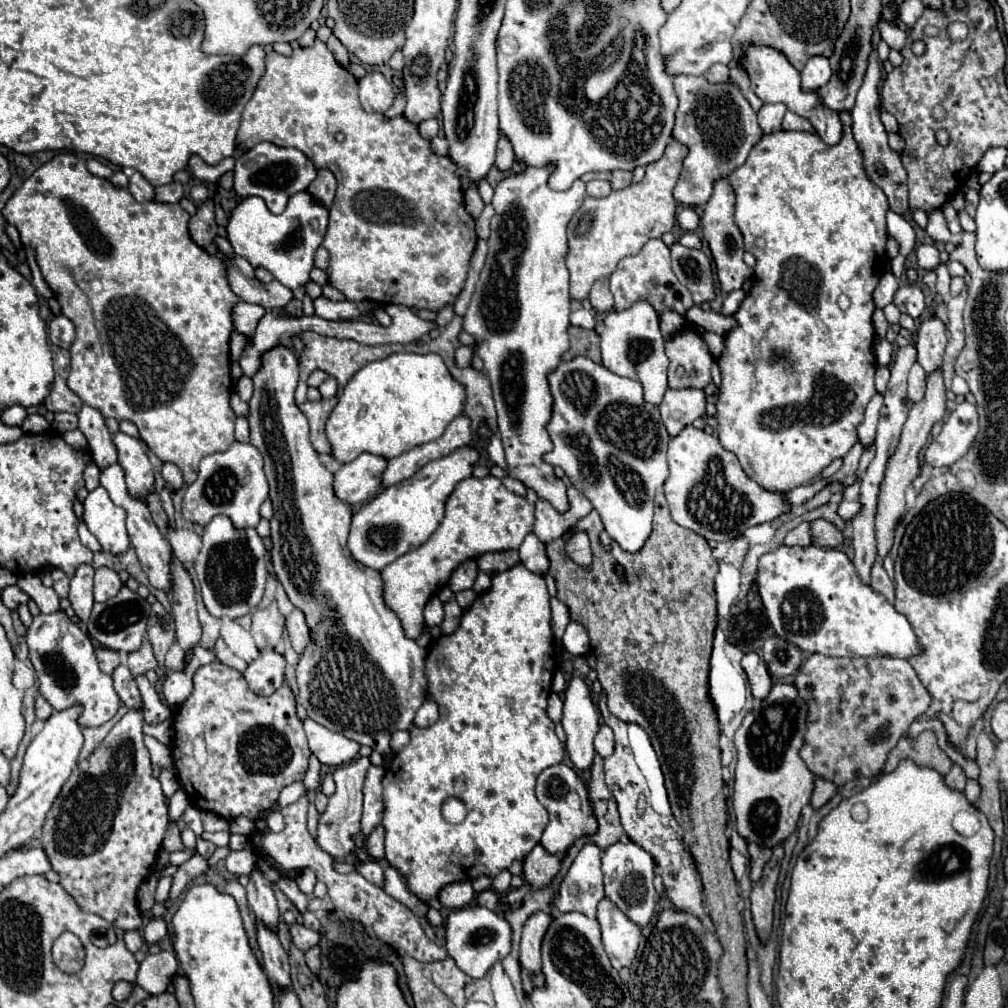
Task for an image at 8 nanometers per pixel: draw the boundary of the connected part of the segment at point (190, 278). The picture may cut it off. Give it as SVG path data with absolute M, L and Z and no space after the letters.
M59 153L51 161L41 165L13 193L13 197L9 199L9 203L3 209L3 215L5 215L5 219L11 225L15 225L19 229L21 241L33 247L35 257L37 257L37 265L41 269L41 275L47 281L47 285L51 287L55 299L59 301L61 313L67 319L71 319L73 325L75 325L77 337L75 337L75 341L73 341L73 345L69 349L69 353L71 353L71 375L67 379L69 389L73 393L77 393L83 403L87 403L91 407L95 407L97 411L101 411L103 417L113 417L117 421L123 421L123 419L133 421L139 427L141 439L147 443L147 447L161 461L175 463L181 469L183 479L185 479L187 485L193 483L193 479L197 479L199 461L205 455L227 451L229 445L235 441L235 437L233 437L235 413L231 411L231 405L229 405L229 397L231 397L231 391L229 391L229 385L231 385L231 373L229 373L229 365L231 365L231 361L229 361L229 337L233 333L231 309L233 309L235 303L239 303L239 297L229 287L229 281L227 281L227 263L223 259L219 259L219 257L209 255L205 249L201 249L191 239L189 229L187 229L187 223L189 223L191 215L185 209L181 209L179 205L157 203L157 201L137 203L127 189L123 189L123 187L119 189L111 181L91 175L87 171L87 167L85 167L85 159L81 159L81 157L73 155L73 153Z

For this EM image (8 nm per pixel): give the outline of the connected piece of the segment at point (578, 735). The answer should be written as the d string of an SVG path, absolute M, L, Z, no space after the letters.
M571 679L565 689L563 729L567 733L567 753L571 763L585 771L591 769L595 749L593 739L599 731L599 711L591 701L589 687L583 679Z

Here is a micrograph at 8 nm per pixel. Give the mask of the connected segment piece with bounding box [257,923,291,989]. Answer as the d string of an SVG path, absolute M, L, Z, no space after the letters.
M257 923L257 939L259 939L261 953L263 953L263 967L271 979L271 983L275 983L275 987L279 987L279 989L289 989L291 987L289 957L283 951L277 935L273 931L269 931L265 925Z

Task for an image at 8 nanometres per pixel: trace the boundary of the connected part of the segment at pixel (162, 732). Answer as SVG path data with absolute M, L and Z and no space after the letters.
M165 719L159 725L147 725L145 723L143 725L143 733L155 737L157 741L161 741L161 743L165 743L169 747L171 745L171 733L173 733L173 721L171 719Z

